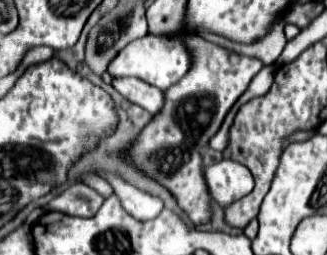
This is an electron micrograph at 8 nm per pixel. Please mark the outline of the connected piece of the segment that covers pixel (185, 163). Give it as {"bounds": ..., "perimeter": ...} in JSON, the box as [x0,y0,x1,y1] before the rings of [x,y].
{"bounds":[131,36,263,224],"perimeter":[[[189,36],[187,46],[195,58],[193,66],[185,78],[165,92],[165,108],[139,134],[131,150],[131,158],[149,176],[171,190],[171,194],[177,198],[177,204],[185,210],[191,222],[207,224],[213,216],[213,210],[211,194],[203,174],[201,150],[209,146],[209,140],[219,130],[225,114],[247,90],[249,82],[263,68],[263,62],[233,54],[207,40],[203,42],[199,36]]]}

